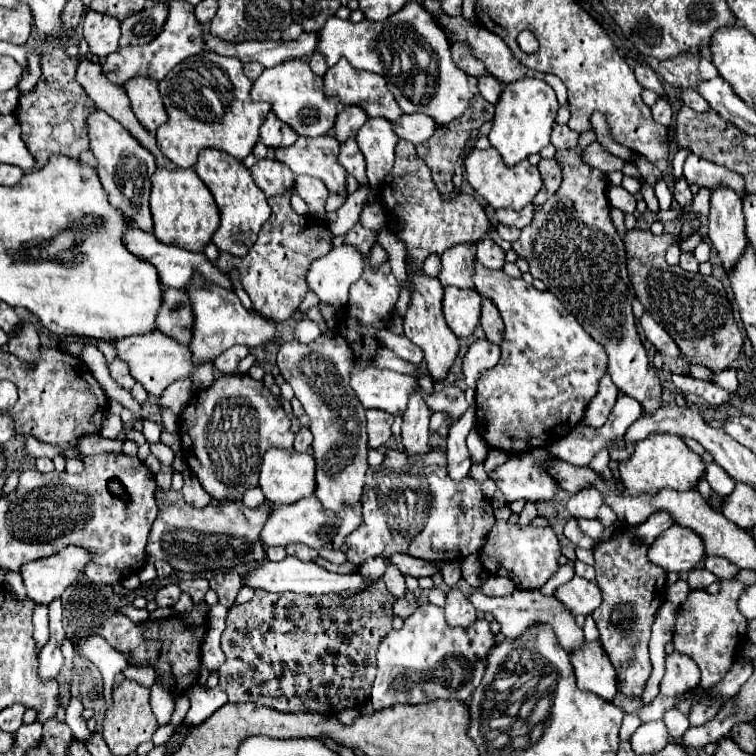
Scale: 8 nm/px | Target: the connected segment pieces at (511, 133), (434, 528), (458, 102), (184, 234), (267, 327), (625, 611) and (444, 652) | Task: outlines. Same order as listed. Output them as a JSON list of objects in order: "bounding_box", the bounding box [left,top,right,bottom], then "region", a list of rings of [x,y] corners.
[{"bounding_box":[488,79,560,165],"region":[[[518,79],[514,83],[508,83],[504,85],[502,97],[496,105],[494,125],[488,139],[508,165],[516,165],[528,159],[528,155],[540,153],[540,149],[550,143],[558,107],[560,105],[556,101],[554,91],[542,79]]]},{"bounding_box":[346,447,494,565],"region":[[[432,447],[424,455],[388,449],[382,465],[368,467],[362,523],[346,539],[346,557],[354,565],[362,565],[368,557],[388,559],[394,553],[408,553],[424,561],[462,561],[480,551],[492,525],[494,509],[482,493],[482,483],[470,475],[462,481],[450,479],[444,449]]]},{"bounding_box":[318,1,480,125],"region":[[[410,1],[402,11],[390,15],[384,21],[362,19],[358,23],[352,23],[350,19],[330,17],[326,21],[326,27],[322,27],[322,31],[318,35],[320,35],[318,51],[324,53],[328,65],[338,63],[338,59],[344,55],[354,67],[382,75],[386,79],[390,93],[394,95],[394,99],[398,101],[398,105],[402,107],[404,113],[426,113],[426,115],[434,117],[438,125],[446,125],[452,119],[460,117],[470,107],[472,97],[480,93],[478,77],[468,75],[454,63],[452,51],[450,51],[450,39],[440,29],[436,19],[418,1]]]},{"bounding_box":[150,169,220,253],"region":[[[156,169],[152,175],[150,211],[154,219],[154,237],[194,253],[202,253],[218,229],[220,215],[210,189],[194,175],[192,169]]]},{"bounding_box":[188,277,278,361],"region":[[[194,277],[188,289],[190,301],[194,303],[194,339],[190,343],[192,355],[196,361],[212,361],[216,359],[222,351],[226,351],[232,345],[248,345],[248,347],[258,347],[266,345],[276,337],[278,323],[262,317],[254,317],[252,311],[246,311],[240,299],[236,297],[234,291],[226,291],[218,285],[206,283],[204,279]]]},{"bounding_box":[592,525,666,697],"region":[[[622,525],[612,539],[594,545],[596,583],[602,587],[604,601],[592,617],[600,631],[600,643],[618,671],[618,691],[640,697],[652,671],[648,643],[656,611],[664,603],[666,571],[648,559],[650,545],[636,539],[636,529],[638,525]]]},{"bounding_box":[370,603,496,711],"region":[[[426,603],[420,605],[406,621],[404,627],[398,631],[390,631],[380,647],[378,647],[378,675],[372,685],[370,701],[376,711],[392,707],[392,705],[416,705],[416,703],[426,703],[434,699],[458,699],[458,701],[470,701],[474,689],[480,685],[486,665],[488,665],[488,653],[496,645],[494,633],[490,631],[490,625],[486,619],[476,619],[470,627],[452,627],[448,625],[444,617],[444,609]]]}]

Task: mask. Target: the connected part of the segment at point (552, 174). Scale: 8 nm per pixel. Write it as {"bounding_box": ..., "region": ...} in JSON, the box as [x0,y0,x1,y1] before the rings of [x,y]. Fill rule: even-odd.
{"bounding_box":[534,159,562,205],"region":[[[540,159],[538,169],[542,173],[544,187],[542,187],[540,195],[534,199],[534,205],[542,205],[550,195],[554,195],[560,187],[560,179],[562,179],[562,167],[558,165],[556,159]]]}

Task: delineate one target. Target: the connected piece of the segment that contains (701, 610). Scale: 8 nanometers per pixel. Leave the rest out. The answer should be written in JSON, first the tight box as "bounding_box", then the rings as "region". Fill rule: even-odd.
{"bounding_box":[674,581,748,689],"region":[[[720,581],[716,595],[708,591],[690,591],[686,603],[680,607],[674,631],[674,647],[678,653],[688,655],[702,671],[700,687],[710,689],[722,681],[736,661],[736,651],[746,639],[748,619],[738,611],[738,597],[746,591],[740,581]]]}

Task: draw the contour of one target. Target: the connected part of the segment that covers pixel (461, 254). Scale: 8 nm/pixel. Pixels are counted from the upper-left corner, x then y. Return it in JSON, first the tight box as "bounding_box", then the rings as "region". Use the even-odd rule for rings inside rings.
{"bounding_box":[440,243,476,287],"region":[[[458,243],[444,251],[440,283],[456,287],[474,287],[474,263],[476,263],[476,243]]]}

